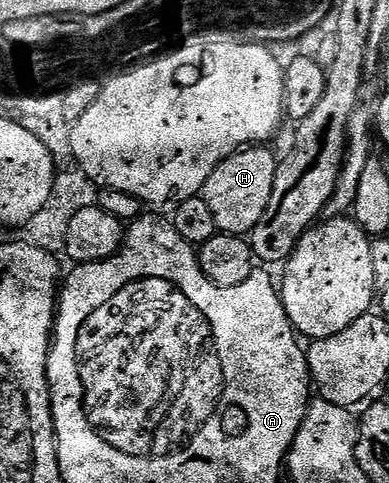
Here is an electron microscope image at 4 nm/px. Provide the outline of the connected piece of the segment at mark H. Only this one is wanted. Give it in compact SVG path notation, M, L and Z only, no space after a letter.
M251 144L228 156L208 176L200 194L205 198L208 208L212 208L212 216L216 216L216 224L223 234L249 235L250 231L260 224L260 216L268 208L268 200L272 200L272 184L276 180L276 168L279 159L262 144Z

